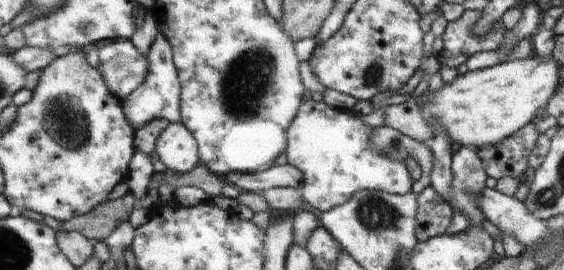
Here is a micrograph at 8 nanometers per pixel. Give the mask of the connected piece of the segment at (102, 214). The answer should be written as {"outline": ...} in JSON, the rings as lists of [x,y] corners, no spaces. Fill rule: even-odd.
{"outline":[[[128,191],[122,198],[107,200],[88,214],[63,222],[62,229],[82,232],[89,239],[104,241],[122,220],[127,220],[136,200]]]}

